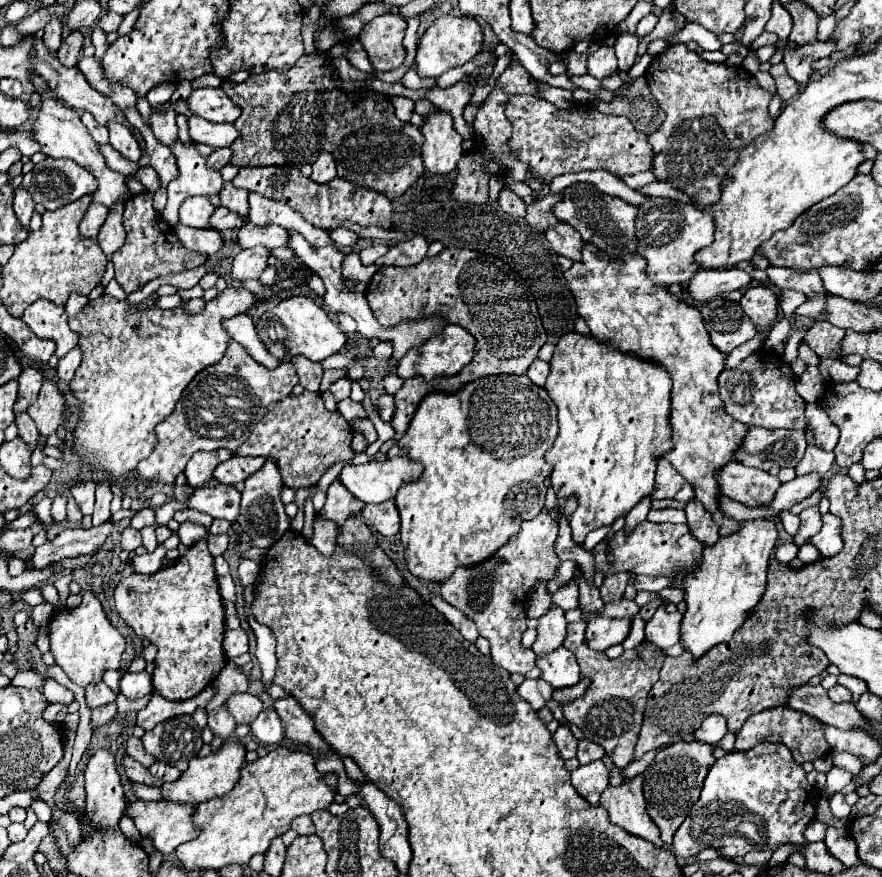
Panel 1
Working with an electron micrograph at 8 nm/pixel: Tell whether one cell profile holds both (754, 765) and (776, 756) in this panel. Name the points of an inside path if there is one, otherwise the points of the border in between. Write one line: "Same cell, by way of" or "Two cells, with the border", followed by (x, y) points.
Same cell, by way of (765, 766)

